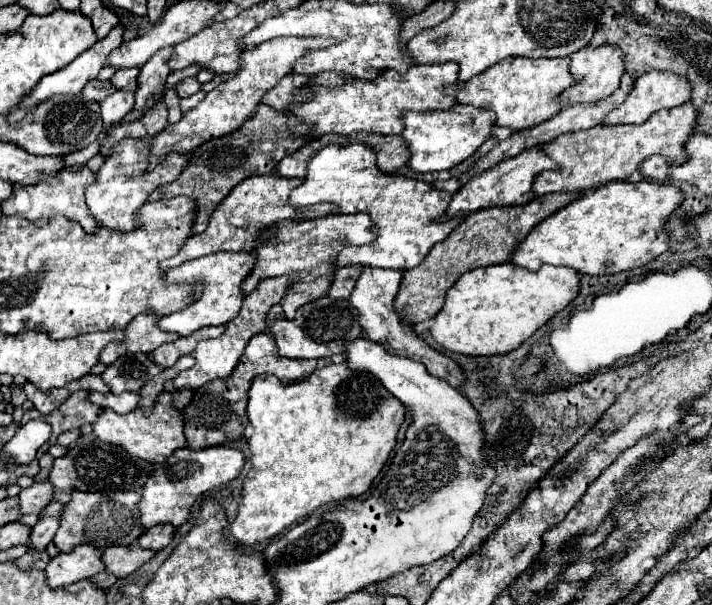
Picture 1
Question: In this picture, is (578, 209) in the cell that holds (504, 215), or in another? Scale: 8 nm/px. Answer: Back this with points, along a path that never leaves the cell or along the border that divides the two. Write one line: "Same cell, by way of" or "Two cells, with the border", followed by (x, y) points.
Two cells, with the border (521, 242), (539, 222), (549, 218), (549, 216), (558, 212), (561, 208), (565, 208), (573, 200), (580, 198), (582, 193)

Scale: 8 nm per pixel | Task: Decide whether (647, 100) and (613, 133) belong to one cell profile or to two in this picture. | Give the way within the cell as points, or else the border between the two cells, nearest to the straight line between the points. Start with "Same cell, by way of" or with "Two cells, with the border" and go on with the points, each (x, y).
Two cells, with the border (603, 123), (642, 124), (659, 110), (676, 108), (685, 104), (685, 102), (690, 101)

